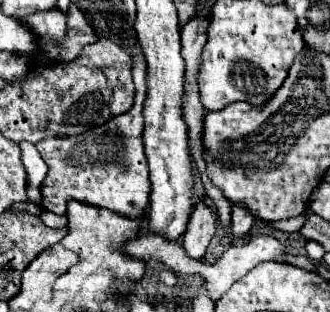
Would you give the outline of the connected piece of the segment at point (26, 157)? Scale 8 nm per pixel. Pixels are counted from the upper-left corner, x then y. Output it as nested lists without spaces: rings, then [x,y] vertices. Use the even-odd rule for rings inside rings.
[[[20,143],[22,147],[22,161],[24,161],[24,167],[26,167],[26,173],[28,173],[28,197],[32,203],[36,205],[42,205],[42,197],[40,197],[40,187],[44,183],[44,175],[48,173],[48,167],[42,159],[42,155],[36,151],[34,143]]]

